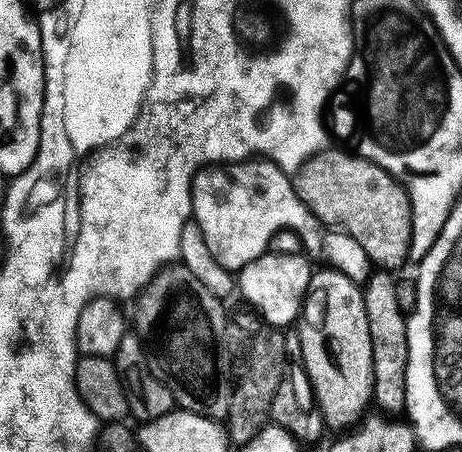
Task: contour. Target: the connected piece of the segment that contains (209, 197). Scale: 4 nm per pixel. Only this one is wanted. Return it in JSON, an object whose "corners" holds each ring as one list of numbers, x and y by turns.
{"corners":[[239,161,237,163,226,163,225,165,214,165,209,169,203,169,194,177,194,186,190,188,192,200,192,219,200,225,204,233,204,241,208,241,208,249,224,269,237,273,247,267,256,257,267,254,272,237,281,231,295,231,300,237,305,254,311,260,325,265,327,268,343,271,351,281,356,284,365,284,369,277,372,264,368,253,360,249,357,241,352,241,348,233,335,231,333,227,327,227,310,212,300,201,300,197,294,191,291,176,281,171,275,163,269,161]]}

